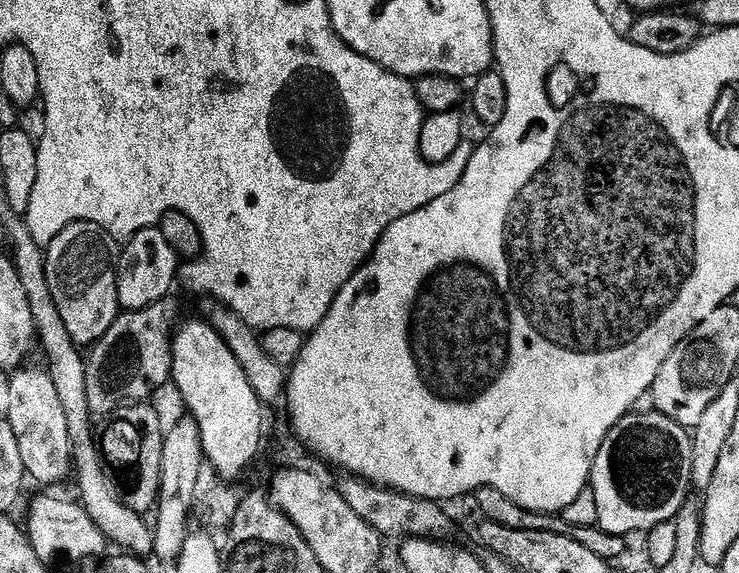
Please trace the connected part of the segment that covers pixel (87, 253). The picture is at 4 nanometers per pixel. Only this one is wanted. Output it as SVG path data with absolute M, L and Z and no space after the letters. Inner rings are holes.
M79 220L57 233L46 246L46 282L54 294L54 306L66 322L66 331L77 346L97 344L114 326L122 309L116 285L118 240L94 222Z

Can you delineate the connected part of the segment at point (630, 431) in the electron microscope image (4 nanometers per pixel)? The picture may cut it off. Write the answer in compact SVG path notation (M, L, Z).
M655 411L650 414L629 414L623 416L618 423L606 434L602 446L596 455L596 461L592 467L592 479L590 481L590 491L594 494L594 502L598 502L598 518L600 519L598 527L604 532L609 532L615 536L631 537L631 532L640 532L646 534L654 526L667 524L675 521L676 515L682 510L682 506L693 495L694 485L692 482L692 471L694 470L694 458L692 457L692 432L683 428L678 422L666 418L662 413Z

